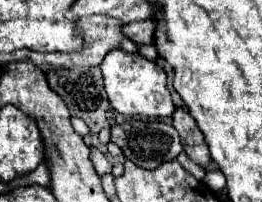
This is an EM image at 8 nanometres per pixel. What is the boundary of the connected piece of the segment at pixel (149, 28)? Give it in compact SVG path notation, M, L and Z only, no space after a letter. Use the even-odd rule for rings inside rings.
M146 19L146 21L138 21L138 23L128 23L124 27L124 33L132 41L136 41L138 45L152 45L154 43L154 29L156 29L156 21Z

